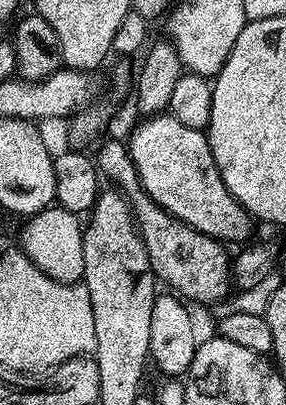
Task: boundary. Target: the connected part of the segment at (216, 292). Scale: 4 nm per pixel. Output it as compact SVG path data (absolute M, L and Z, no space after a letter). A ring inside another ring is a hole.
M119 139L105 140L100 145L99 152L94 152L93 158L100 176L122 191L130 203L156 280L163 282L164 279L172 287L168 287L172 292L178 293L187 301L196 299L199 303L214 305L226 300L233 287L233 259L230 254L227 256L228 248L219 240L185 225L180 219L174 219L145 194L131 160L128 144L124 140L123 143Z

